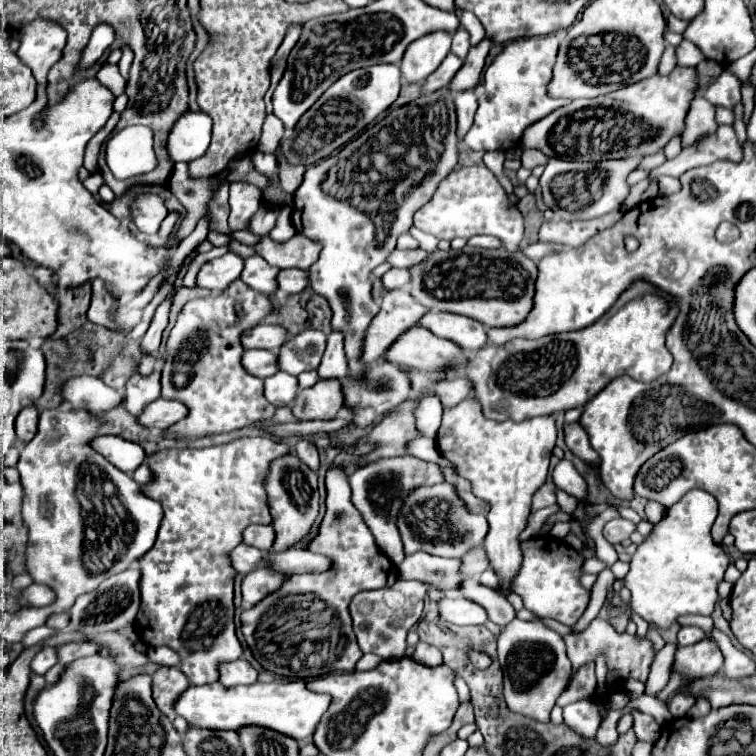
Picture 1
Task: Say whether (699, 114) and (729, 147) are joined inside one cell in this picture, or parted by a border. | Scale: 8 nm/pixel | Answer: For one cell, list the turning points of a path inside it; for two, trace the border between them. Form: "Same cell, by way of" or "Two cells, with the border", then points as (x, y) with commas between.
Two cells, with the border (682, 147), (689, 147), (690, 145), (695, 144), (695, 142), (702, 140), (703, 138), (712, 136), (718, 130), (718, 127), (720, 125)

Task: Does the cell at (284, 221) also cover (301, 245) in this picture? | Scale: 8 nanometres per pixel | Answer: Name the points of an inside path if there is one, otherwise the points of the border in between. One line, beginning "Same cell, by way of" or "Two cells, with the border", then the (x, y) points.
Two cells, with the border (268, 235), (268, 237), (271, 238), (271, 240), (283, 243), (288, 242), (296, 233)

